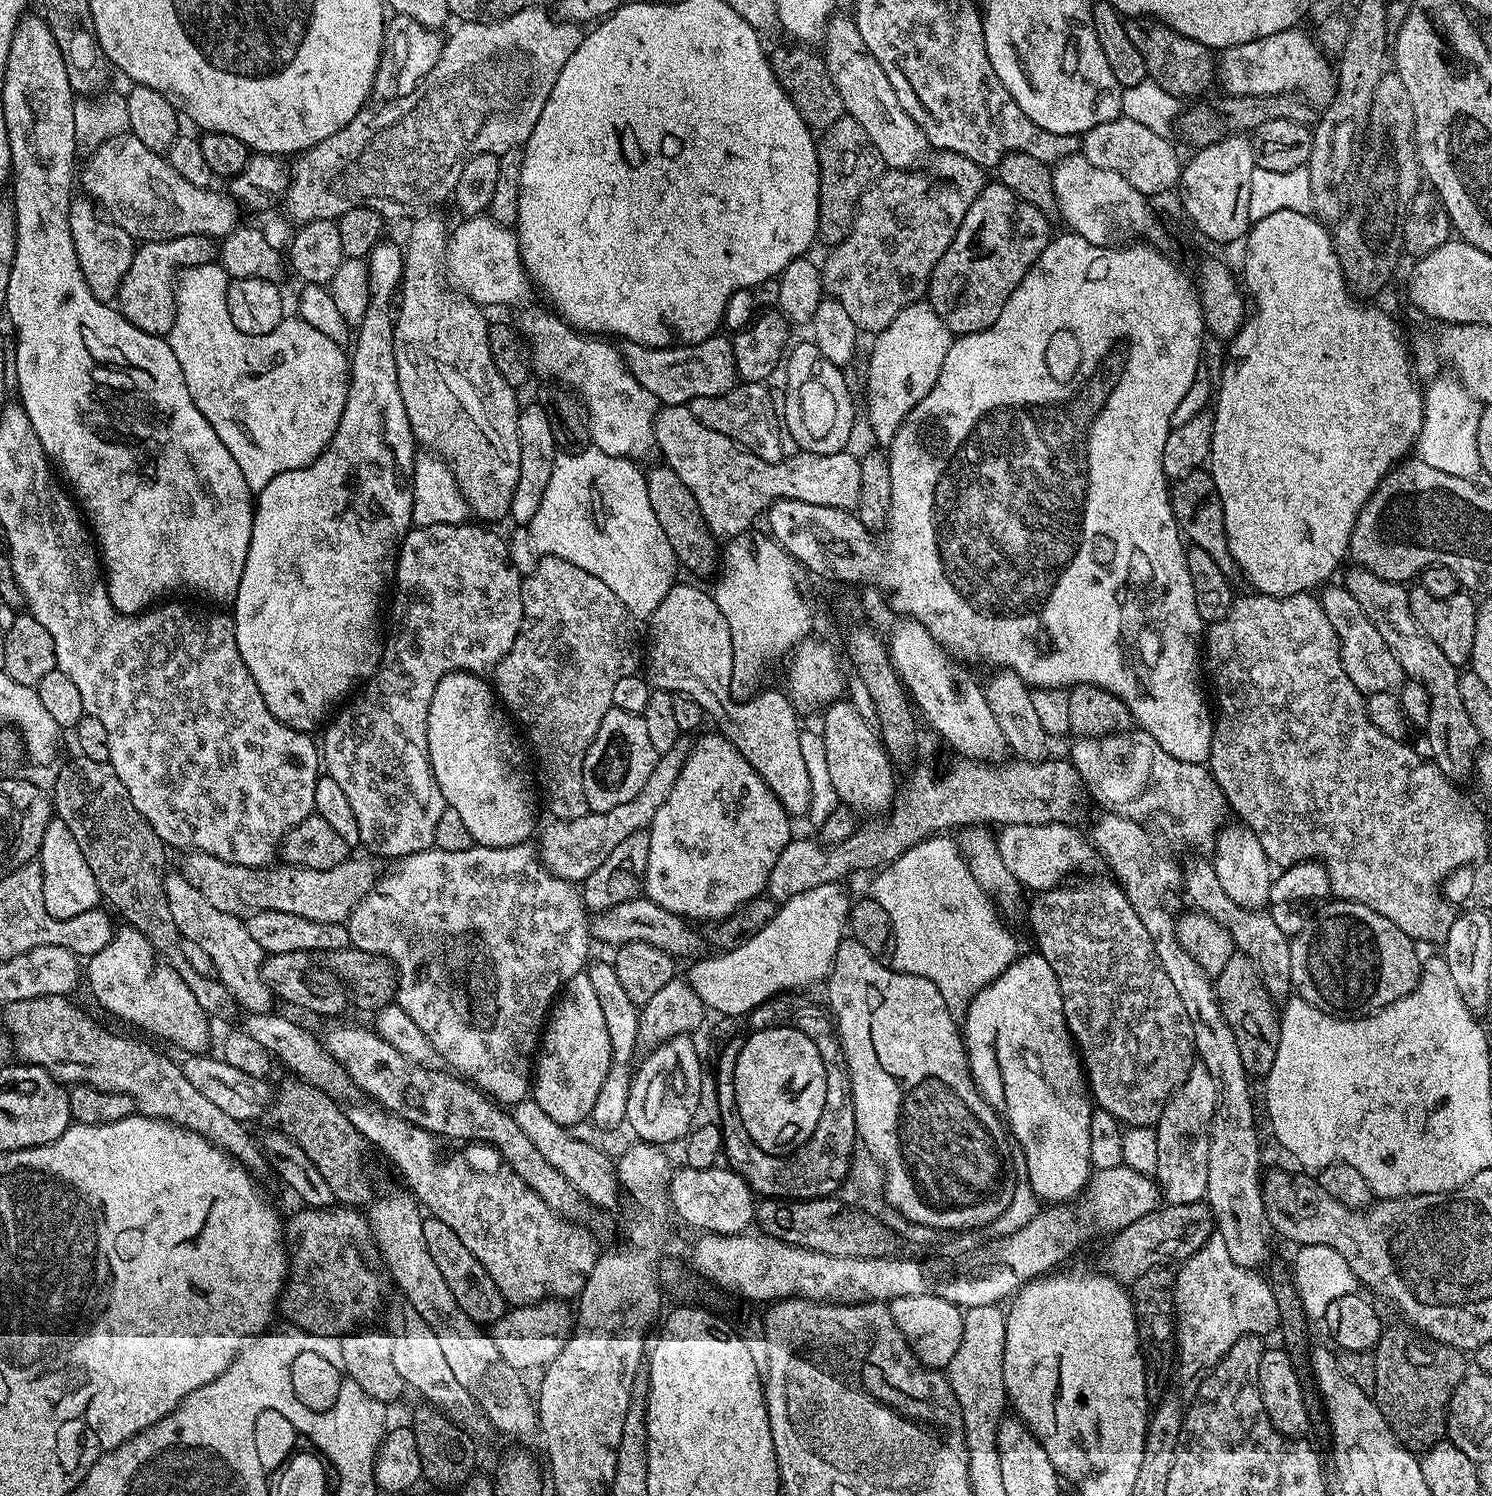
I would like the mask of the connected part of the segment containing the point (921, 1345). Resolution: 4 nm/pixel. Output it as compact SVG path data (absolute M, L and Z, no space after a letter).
M930 1294L899 1296L891 1300L888 1309L917 1361L928 1370L947 1369L962 1342L964 1312L946 1302L946 1298L934 1298Z

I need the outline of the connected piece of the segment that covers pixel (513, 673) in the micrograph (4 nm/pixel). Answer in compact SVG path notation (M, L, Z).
M541 555L539 559L540 565L537 566L536 573L533 576L525 575L523 577L522 610L524 611L524 617L522 618L522 626L518 638L514 638L514 646L510 646L508 653L495 666L494 692L499 703L515 717L519 727L526 733L527 743L530 745L534 756L534 751L536 751L538 784L542 789L543 799L544 796L548 799L548 808L553 812L551 815L557 820L573 820L574 818L587 816L589 813L586 790L584 789L584 759L594 742L594 734L598 734L598 726L602 726L602 718L606 718L606 714L613 709L614 686L617 684L618 678L633 675L639 669L636 667L640 664L640 656L642 664L642 644L641 641L640 644L636 641L636 628L632 625L635 624L634 617L628 613L626 606L618 598L618 594L614 594L614 590L610 590L610 586L606 586L606 582L602 582L602 578L594 578L594 574L590 574L588 569L574 566L572 560L563 560L557 556L546 555Z

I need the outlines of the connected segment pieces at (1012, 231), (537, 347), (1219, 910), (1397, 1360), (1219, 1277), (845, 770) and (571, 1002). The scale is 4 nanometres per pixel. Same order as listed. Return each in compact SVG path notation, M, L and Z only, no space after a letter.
M999 182L985 183L970 210L966 210L966 218L962 218L962 226L950 242L946 254L938 258L938 266L934 266L928 283L926 299L949 332L968 336L971 332L981 332L998 322L1002 306L1006 306L1010 294L1014 294L1022 278L1026 278L1034 262L1038 262L1042 250L1046 250L1048 241L1053 239L1054 231L1048 224L1051 224L1049 217L1044 216L1038 206L1018 198L1014 190Z
M525 303L524 309L520 312L520 324L518 323L518 331L525 341L530 345L530 360L536 368L544 376L549 376L549 381L555 382L557 385L563 386L573 393L579 395L580 399L584 401L586 410L588 411L588 417L590 418L590 430L592 431L592 444L595 447L601 448L606 454L611 456L618 456L621 458L637 458L636 456L644 456L648 451L655 449L657 447L656 442L656 418L658 415L658 402L654 398L654 394L650 394L650 390L646 390L646 386L642 386L642 382L638 382L638 378L634 378L632 371L629 371L628 365L625 364L624 358L619 347L615 348L615 343L609 342L604 338L593 338L588 334L581 334L576 331L575 328L570 324L565 324L563 320L560 319L559 315L555 311L549 310L547 307L535 308L534 305Z
M1211 863L1196 864L1182 876L1182 888L1188 891L1188 900L1193 909L1203 912L1205 916L1214 918L1230 934L1235 951L1242 956L1249 956L1258 966L1260 977L1264 979L1266 990L1273 1000L1284 1002L1293 995L1290 978L1290 937L1282 934L1274 923L1274 918L1267 911L1243 908L1222 890L1222 882L1218 882L1218 874Z
M1385 1327L1381 1331L1374 1349L1377 1370L1374 1399L1401 1444L1420 1454L1445 1439L1448 1403L1452 1391L1466 1375L1466 1356L1458 1348L1440 1344L1408 1328Z
M1218 1234L1209 1236L1206 1243L1189 1260L1183 1261L1179 1265L1176 1272L1176 1347L1174 1352L1178 1357L1178 1380L1180 1376L1182 1383L1192 1384L1191 1386L1199 1385L1204 1377L1215 1368L1219 1360L1230 1350L1230 1346L1234 1346L1234 1342L1238 1342L1238 1338L1242 1338L1243 1336L1259 1336L1264 1338L1267 1337L1267 1332L1273 1331L1275 1333L1279 1329L1278 1305L1274 1302L1274 1294L1271 1293L1269 1281L1263 1275L1260 1277L1259 1274L1259 1271L1235 1265L1233 1259L1230 1258L1229 1251L1226 1250L1226 1244Z
M841 698L835 704L827 705L825 711L828 713L824 716L822 735L826 742L826 763L830 770L830 782L834 782L836 799L843 807L852 809L861 817L876 818L879 817L876 816L879 812L887 813L892 807L892 801L898 791L895 776L897 773L869 717L864 717L854 705L847 702L852 703Z
M587 971L574 974L574 978L570 978L563 986L559 993L558 999L553 1003L550 1009L550 1015L547 1017L546 1023L542 1029L542 1039L538 1045L539 1052L534 1060L534 1083L531 1085L531 1095L538 1102L538 1106L542 1106L542 1110L546 1110L546 1114L550 1114L550 1118L554 1118L554 1122L571 1126L574 1124L585 1123L591 1117L594 1110L594 1101L598 1099L598 1090L602 1090L602 1082L606 1082L606 1074L610 1070L610 1062L612 1061L612 1047L610 1046L610 1034L606 1034L606 1018L602 1014L602 1005L598 1003L598 997L594 991L594 986L590 982Z

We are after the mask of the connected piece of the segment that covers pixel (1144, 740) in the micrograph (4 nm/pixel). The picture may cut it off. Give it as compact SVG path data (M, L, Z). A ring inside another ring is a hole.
M1125 730L1117 732L1115 736L1080 738L1075 742L1077 744L1070 753L1072 765L1084 779L1087 791L1092 794L1097 792L1109 813L1132 819L1153 833L1161 832L1162 835L1173 836L1176 840L1189 840L1192 844L1213 843L1214 837L1225 823L1226 801L1218 782L1204 764L1182 762L1166 754L1166 750L1162 750L1162 746L1158 746L1158 742L1154 742L1148 732L1139 730Z

